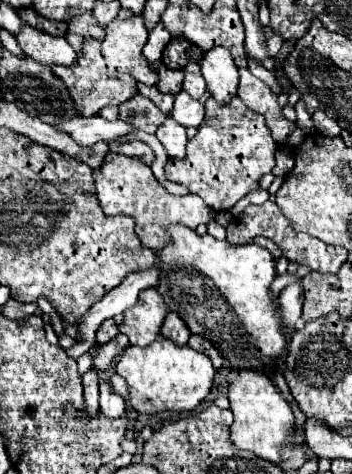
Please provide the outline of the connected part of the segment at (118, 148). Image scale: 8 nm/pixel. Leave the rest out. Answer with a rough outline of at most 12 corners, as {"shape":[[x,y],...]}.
{"shape":[[144,141],[110,143],[122,155],[138,157],[152,165],[154,151]]}

